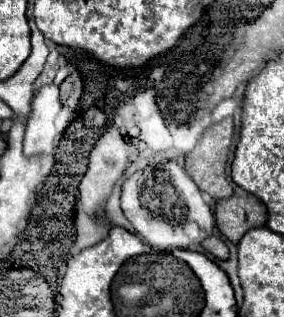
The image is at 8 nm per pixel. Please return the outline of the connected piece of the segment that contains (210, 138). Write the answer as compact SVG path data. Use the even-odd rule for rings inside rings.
M226 117L220 123L210 125L202 133L198 145L186 155L186 171L188 171L188 175L200 187L200 191L208 193L214 199L224 199L224 197L230 197L234 193L234 187L226 177L226 161L228 161L228 155L230 155L232 137L234 137L234 119Z

